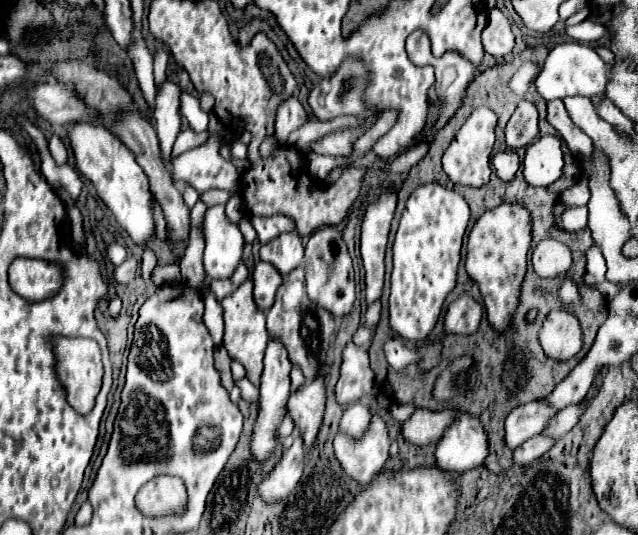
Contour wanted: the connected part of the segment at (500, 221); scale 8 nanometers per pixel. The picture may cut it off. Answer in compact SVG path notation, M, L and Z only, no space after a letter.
M506 203L500 205L492 211L486 211L472 227L470 237L468 237L468 247L466 247L466 271L470 275L470 279L474 283L478 283L482 299L484 299L484 307L488 313L488 323L498 331L504 333L510 325L512 325L512 317L518 309L520 303L520 289L522 289L522 281L526 277L526 267L528 267L528 251L530 251L530 243L532 243L532 217L528 217L528 209L524 209L524 205L518 203Z

